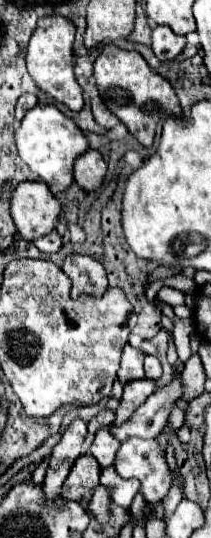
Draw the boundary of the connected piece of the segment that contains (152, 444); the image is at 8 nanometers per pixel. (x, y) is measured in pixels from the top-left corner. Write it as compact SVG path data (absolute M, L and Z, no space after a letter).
M132 437L128 441L122 443L118 455L116 455L116 463L114 463L114 469L120 477L136 477L140 481L140 493L144 495L144 501L148 505L154 505L158 501L162 501L170 487L172 487L172 473L166 465L166 459L164 459L164 449L160 447L160 443L156 439L138 439L138 437Z

